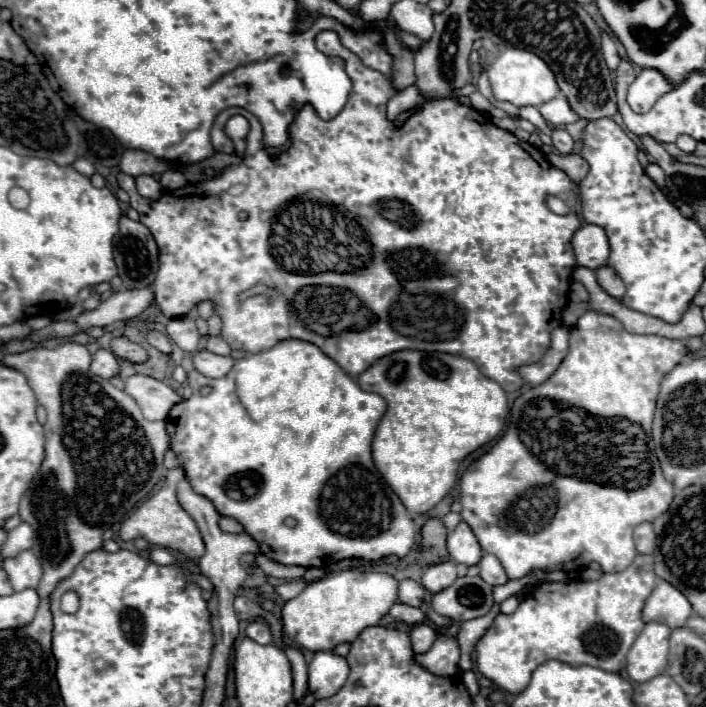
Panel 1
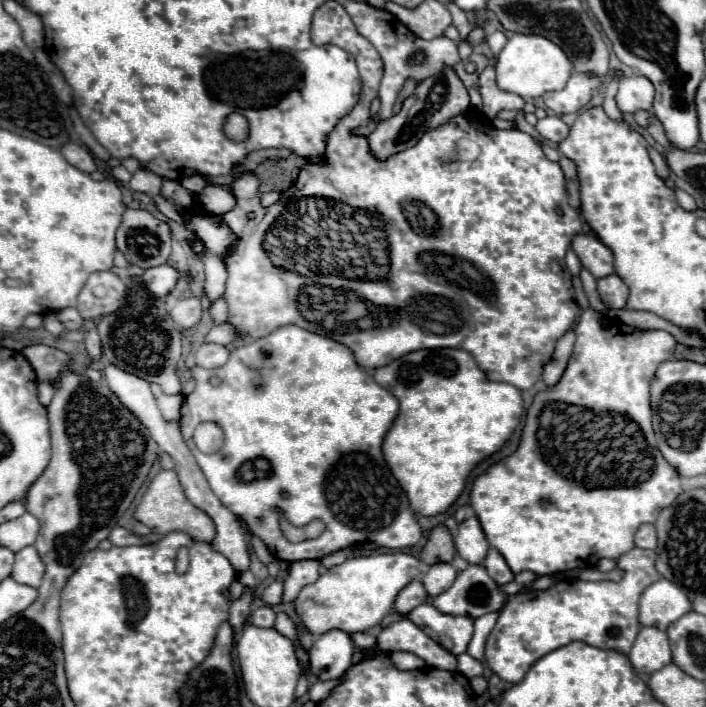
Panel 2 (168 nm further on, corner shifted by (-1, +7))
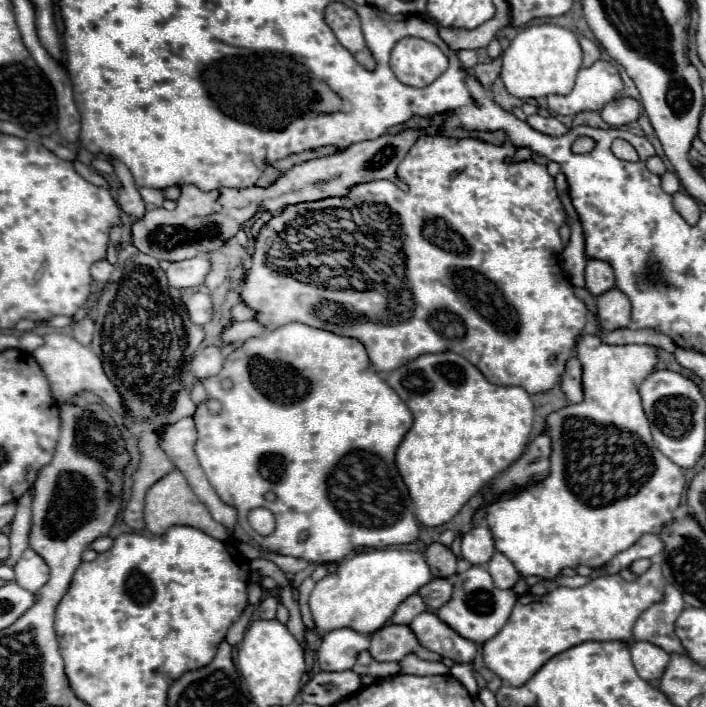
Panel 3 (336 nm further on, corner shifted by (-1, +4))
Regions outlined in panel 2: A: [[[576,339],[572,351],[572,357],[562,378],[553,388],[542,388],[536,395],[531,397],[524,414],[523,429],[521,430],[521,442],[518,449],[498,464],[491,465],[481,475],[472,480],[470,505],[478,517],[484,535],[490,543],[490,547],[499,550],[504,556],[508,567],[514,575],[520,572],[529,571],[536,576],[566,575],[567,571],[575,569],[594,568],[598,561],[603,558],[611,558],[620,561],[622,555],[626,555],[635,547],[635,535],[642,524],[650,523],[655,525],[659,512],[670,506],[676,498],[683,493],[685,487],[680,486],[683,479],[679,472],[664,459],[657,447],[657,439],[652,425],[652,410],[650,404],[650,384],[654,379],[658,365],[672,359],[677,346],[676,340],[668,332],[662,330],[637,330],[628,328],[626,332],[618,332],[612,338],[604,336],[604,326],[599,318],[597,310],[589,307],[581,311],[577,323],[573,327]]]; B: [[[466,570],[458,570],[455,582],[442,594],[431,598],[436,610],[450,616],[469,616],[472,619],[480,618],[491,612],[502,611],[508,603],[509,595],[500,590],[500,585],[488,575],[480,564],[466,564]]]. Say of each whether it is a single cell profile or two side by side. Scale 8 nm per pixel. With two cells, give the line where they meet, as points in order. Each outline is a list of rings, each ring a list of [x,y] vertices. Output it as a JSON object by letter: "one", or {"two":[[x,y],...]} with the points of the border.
{"A":"one","B":"one"}

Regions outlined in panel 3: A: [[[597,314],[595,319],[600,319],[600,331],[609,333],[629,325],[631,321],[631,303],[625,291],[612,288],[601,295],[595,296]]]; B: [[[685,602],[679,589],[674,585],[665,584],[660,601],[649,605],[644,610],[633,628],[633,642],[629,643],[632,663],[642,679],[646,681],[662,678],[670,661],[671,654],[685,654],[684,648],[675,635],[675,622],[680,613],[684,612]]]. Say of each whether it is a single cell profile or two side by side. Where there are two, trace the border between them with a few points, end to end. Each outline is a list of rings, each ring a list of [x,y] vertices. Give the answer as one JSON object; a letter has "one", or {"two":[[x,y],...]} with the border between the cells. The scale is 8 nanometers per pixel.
{"A":"one","B":{"two":[[633,640],[647,640],[657,644],[670,654]]}}

